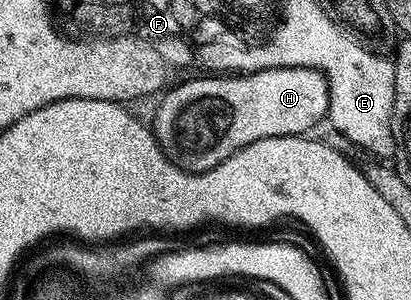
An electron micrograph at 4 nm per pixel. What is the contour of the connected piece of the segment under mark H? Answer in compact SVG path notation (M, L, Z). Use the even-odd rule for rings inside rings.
M273 65L263 71L245 71L240 75L202 75L194 84L186 84L185 88L173 93L162 105L161 114L157 118L157 141L165 156L180 169L186 169L189 173L202 173L223 163L243 147L259 143L259 139L308 134L313 131L309 129L326 120L328 111L329 81L320 69Z

